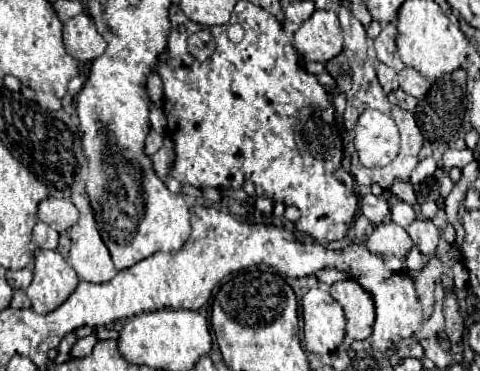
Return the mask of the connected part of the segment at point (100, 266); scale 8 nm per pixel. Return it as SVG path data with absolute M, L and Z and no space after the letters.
M81 191L73 195L71 201L79 211L79 219L77 223L71 225L69 231L71 249L69 249L67 263L75 269L81 281L89 281L89 283L111 281L117 269L111 261L107 245L101 239L101 231L97 227L95 213L91 211L87 195Z

